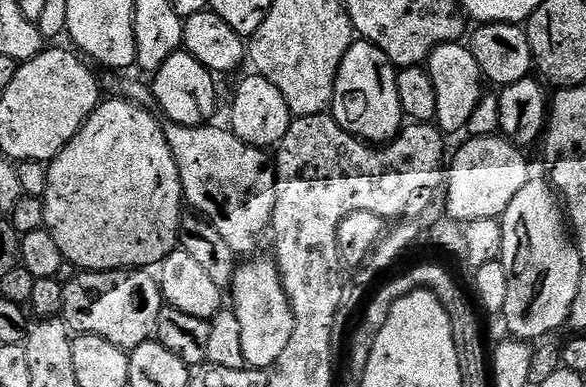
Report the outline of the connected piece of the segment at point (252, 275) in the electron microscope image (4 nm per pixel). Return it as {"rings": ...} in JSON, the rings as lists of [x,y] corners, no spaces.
{"rings":[[[246,261],[239,266],[238,270],[234,272],[234,282],[232,284],[232,292],[234,291],[234,304],[232,304],[232,310],[236,321],[240,323],[240,341],[244,341],[244,357],[246,358],[247,364],[251,368],[257,369],[259,367],[270,367],[276,361],[276,357],[280,357],[280,353],[284,353],[285,347],[288,346],[290,340],[290,334],[293,329],[293,317],[291,315],[289,302],[285,297],[285,291],[282,288],[281,277],[278,275],[278,269],[274,265],[265,267],[262,263],[250,263],[254,261]]]}

